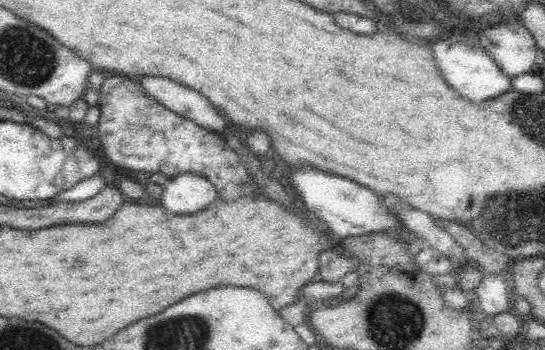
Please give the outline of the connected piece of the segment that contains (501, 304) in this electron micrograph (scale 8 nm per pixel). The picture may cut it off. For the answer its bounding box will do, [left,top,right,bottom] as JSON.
[475,272,511,319]

